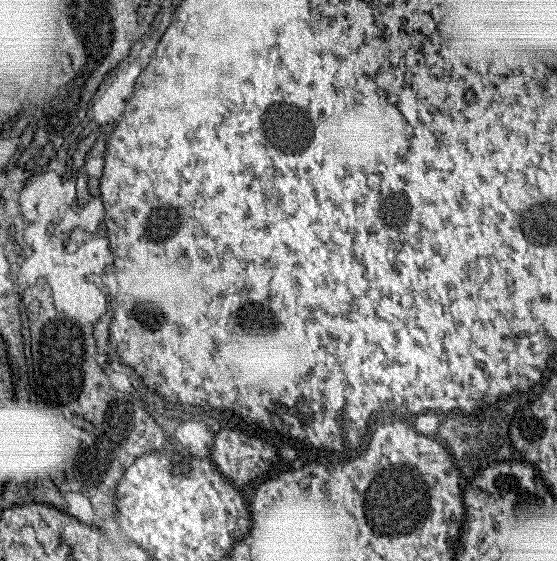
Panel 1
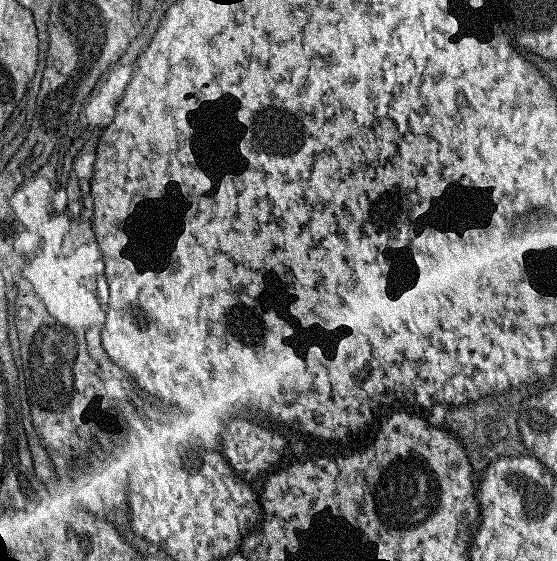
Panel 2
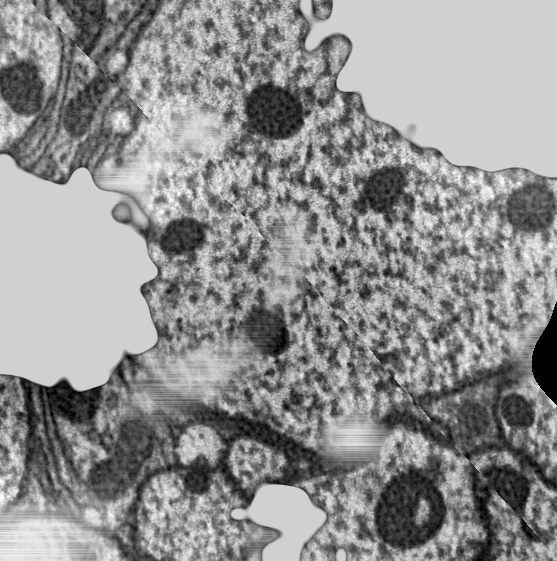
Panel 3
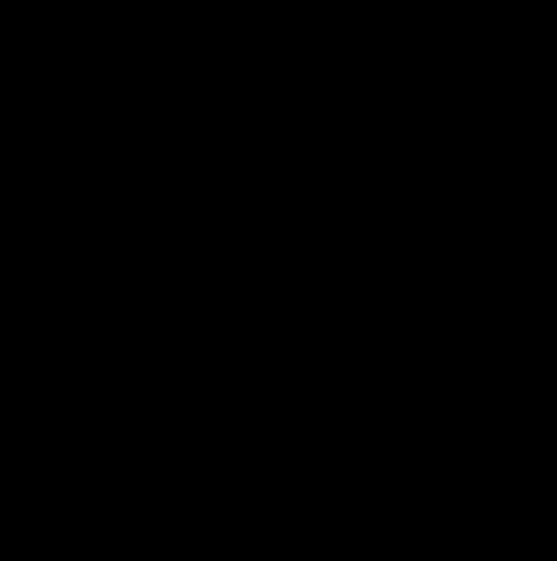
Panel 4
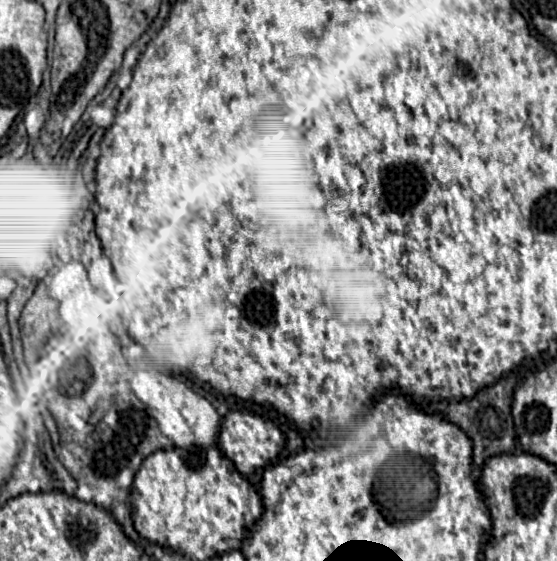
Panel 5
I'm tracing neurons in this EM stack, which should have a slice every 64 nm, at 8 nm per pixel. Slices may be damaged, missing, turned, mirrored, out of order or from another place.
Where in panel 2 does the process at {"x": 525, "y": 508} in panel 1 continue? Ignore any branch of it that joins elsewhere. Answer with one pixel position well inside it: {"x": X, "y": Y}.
{"x": 548, "y": 560}

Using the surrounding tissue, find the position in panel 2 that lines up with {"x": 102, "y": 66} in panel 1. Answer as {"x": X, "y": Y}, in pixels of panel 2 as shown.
{"x": 92, "y": 71}

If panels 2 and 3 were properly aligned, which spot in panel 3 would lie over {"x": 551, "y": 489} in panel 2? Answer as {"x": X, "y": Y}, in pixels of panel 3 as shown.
{"x": 529, "y": 481}

